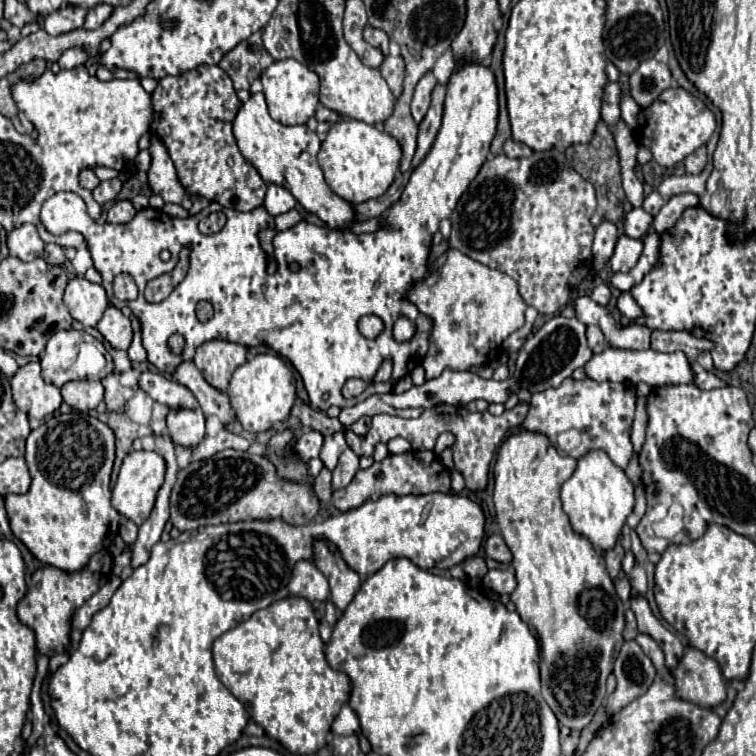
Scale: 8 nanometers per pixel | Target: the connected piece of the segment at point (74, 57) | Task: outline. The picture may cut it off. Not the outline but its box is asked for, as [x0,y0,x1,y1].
[58,47,88,69]

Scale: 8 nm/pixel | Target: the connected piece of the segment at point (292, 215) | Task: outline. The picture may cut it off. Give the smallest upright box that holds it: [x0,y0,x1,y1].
[276,209,302,231]

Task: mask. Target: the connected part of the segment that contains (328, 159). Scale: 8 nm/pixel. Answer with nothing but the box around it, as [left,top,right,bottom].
[318,119,402,205]

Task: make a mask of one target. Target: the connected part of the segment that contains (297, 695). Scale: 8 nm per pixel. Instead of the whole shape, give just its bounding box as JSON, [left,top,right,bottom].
[214,597,350,755]

